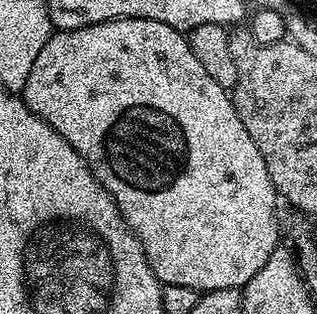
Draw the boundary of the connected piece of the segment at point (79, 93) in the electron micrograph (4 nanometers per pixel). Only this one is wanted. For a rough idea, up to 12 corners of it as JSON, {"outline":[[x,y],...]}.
{"outline":[[147,18],[57,30],[25,105],[162,285],[244,288],[279,197]]}

